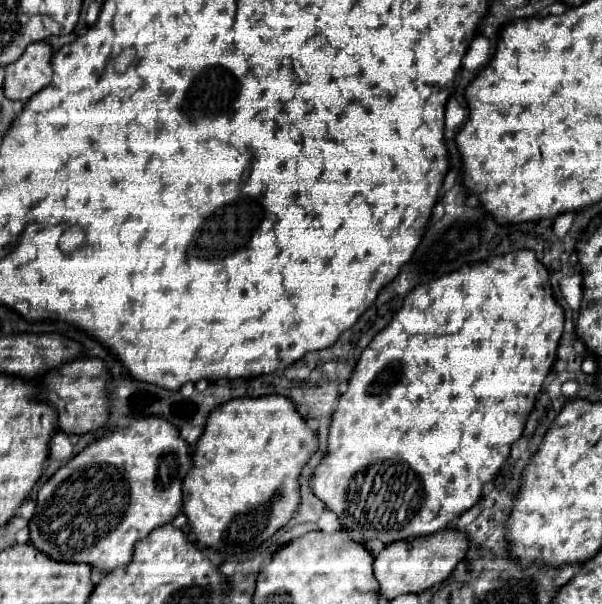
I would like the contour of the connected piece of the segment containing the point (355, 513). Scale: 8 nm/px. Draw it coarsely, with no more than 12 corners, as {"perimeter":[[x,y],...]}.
{"perimeter":[[534,250],[410,290],[314,494],[444,530],[522,438],[564,312]]}

